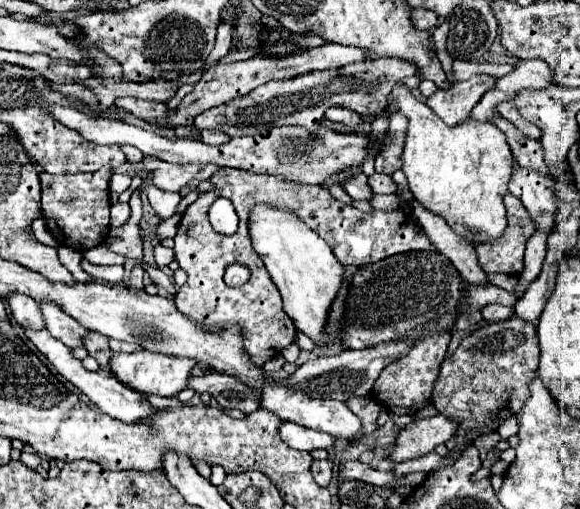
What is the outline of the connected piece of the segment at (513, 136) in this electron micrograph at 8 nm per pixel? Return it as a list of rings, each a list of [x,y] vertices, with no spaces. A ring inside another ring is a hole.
[[[494,114],[492,122],[506,134],[506,140],[508,140],[508,144],[512,148],[512,156],[516,158],[516,162],[520,166],[534,168],[538,172],[546,172],[548,170],[548,166],[544,162],[544,152],[542,152],[540,140],[532,140],[532,138],[524,136],[512,122],[508,122],[500,114]]]

